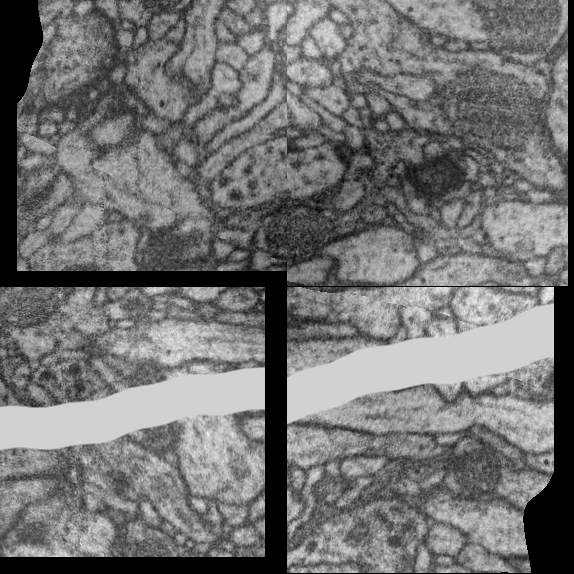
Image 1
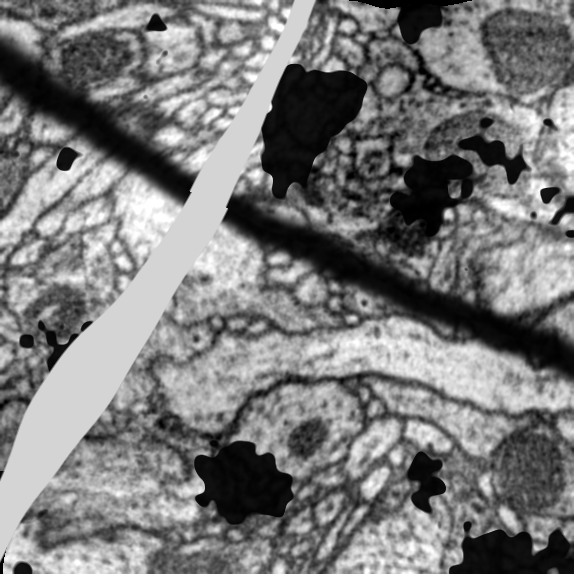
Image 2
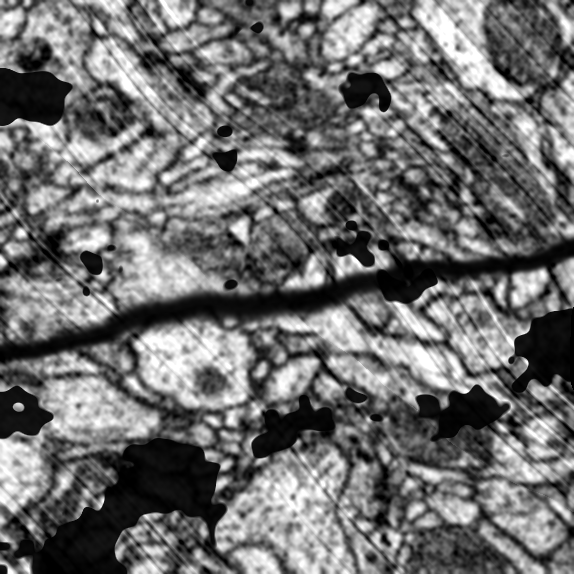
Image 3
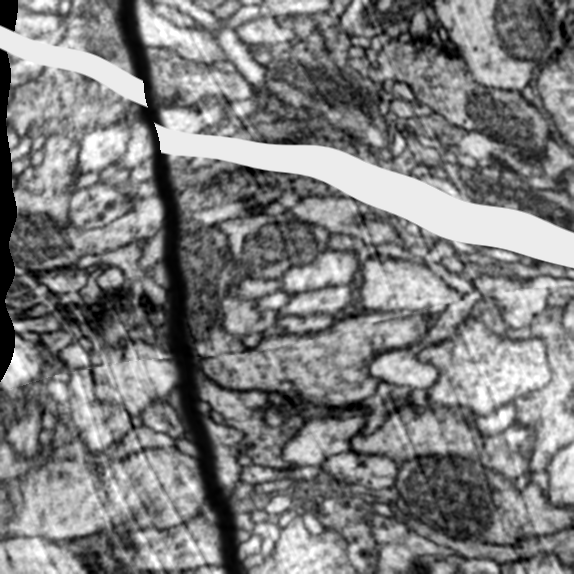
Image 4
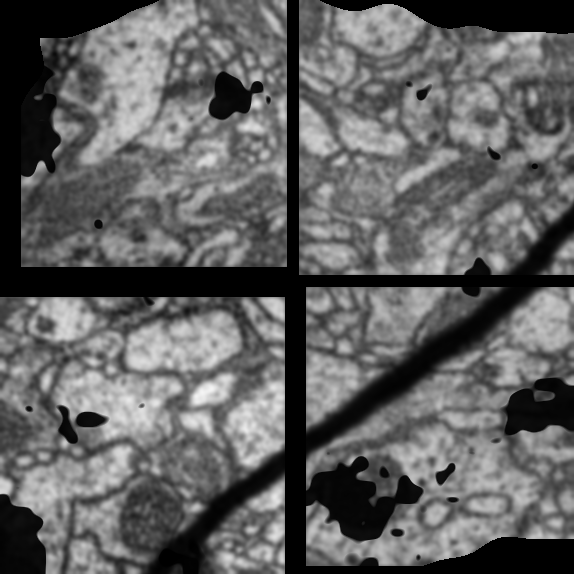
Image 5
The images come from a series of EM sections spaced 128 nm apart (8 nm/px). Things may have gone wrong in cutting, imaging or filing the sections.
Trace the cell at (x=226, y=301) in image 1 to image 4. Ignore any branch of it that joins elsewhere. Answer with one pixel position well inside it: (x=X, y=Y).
(x=240, y=319)

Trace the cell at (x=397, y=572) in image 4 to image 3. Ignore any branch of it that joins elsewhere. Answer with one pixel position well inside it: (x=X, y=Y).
(x=389, y=539)

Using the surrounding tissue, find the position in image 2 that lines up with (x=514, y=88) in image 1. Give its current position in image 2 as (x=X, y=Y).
(x=507, y=120)

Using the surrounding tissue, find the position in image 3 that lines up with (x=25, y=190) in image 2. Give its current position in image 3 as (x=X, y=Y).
(x=7, y=186)

